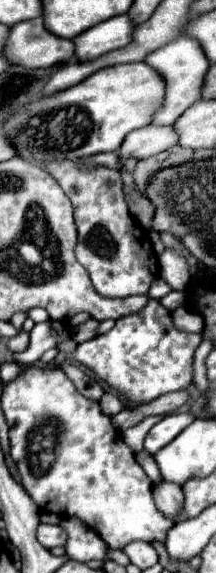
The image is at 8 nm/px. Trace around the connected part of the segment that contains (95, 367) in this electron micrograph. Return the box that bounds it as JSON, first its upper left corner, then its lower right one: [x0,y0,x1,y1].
[60,300,200,402]

